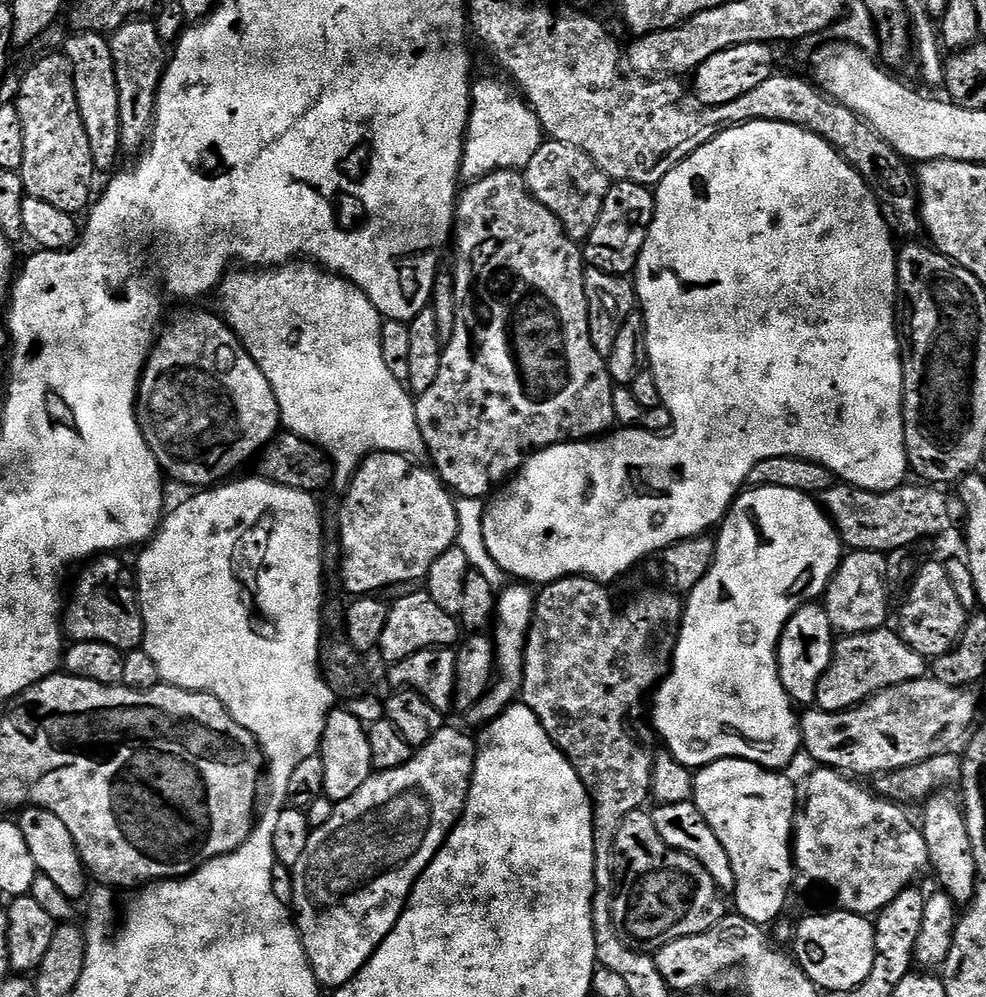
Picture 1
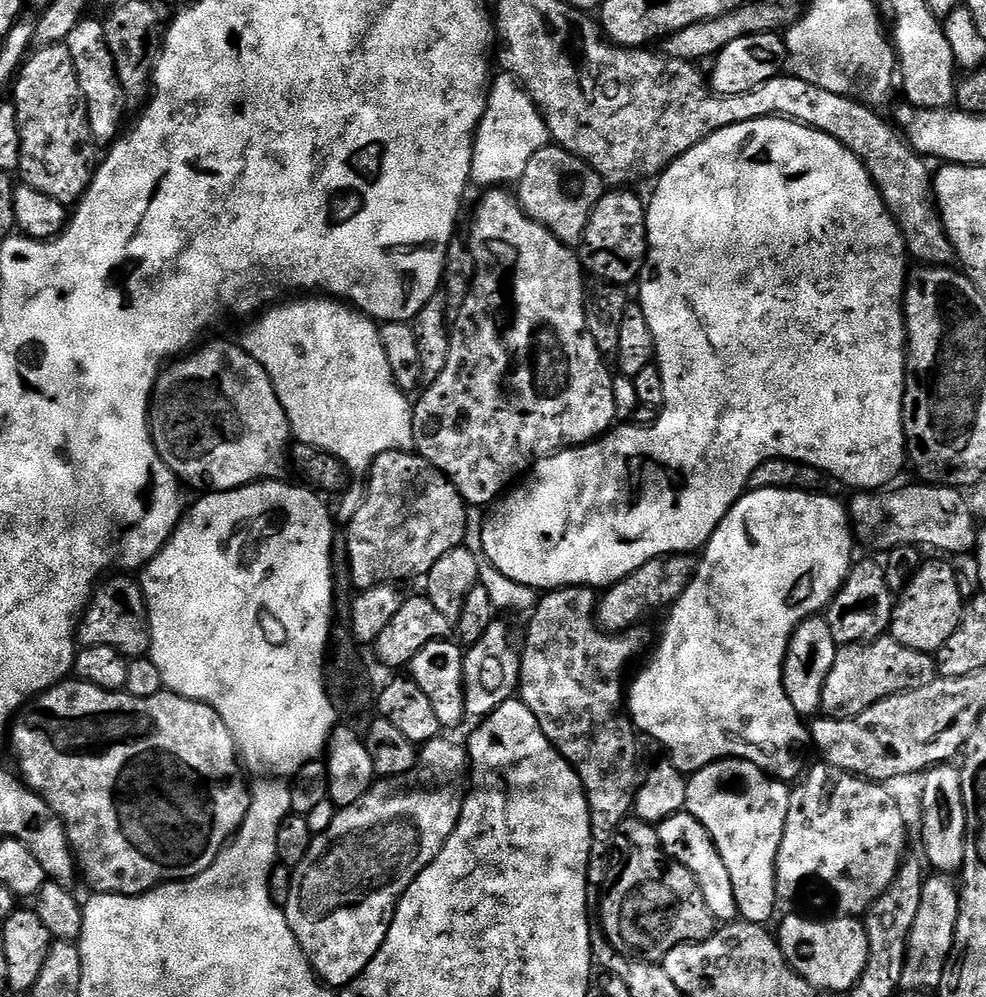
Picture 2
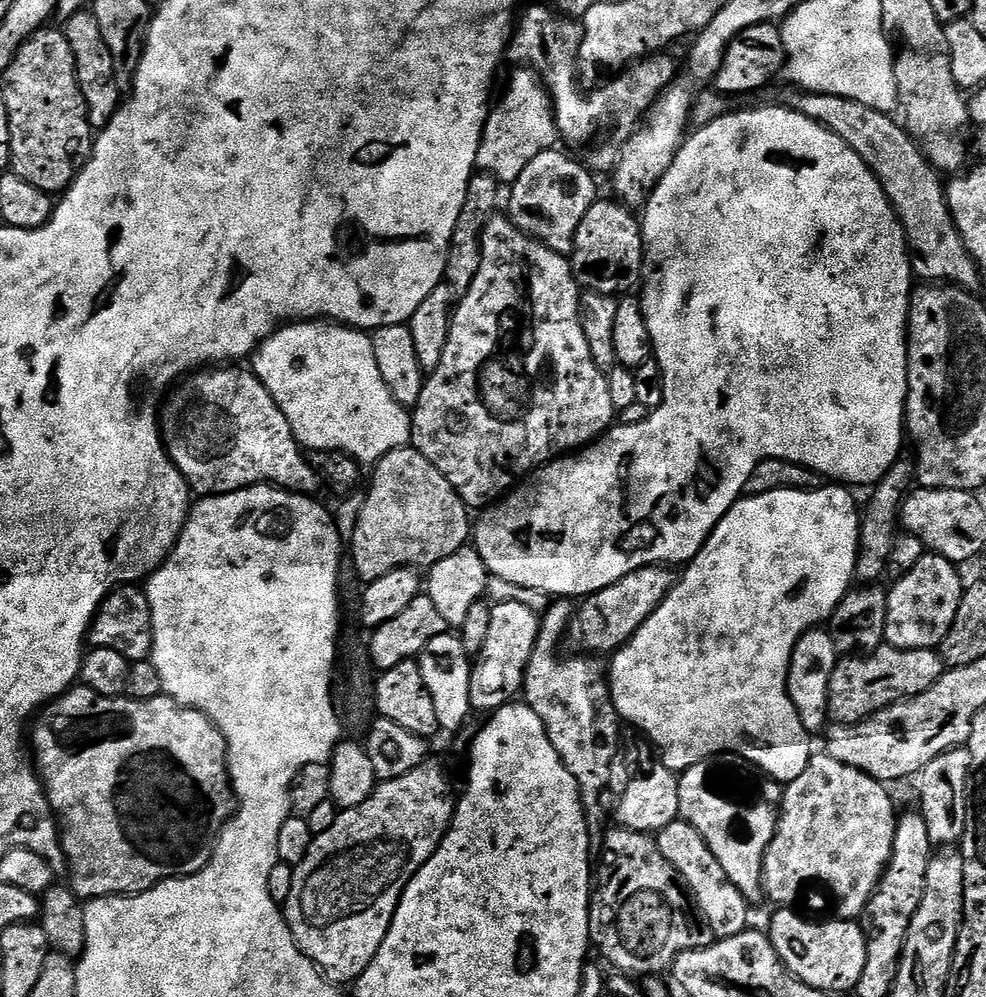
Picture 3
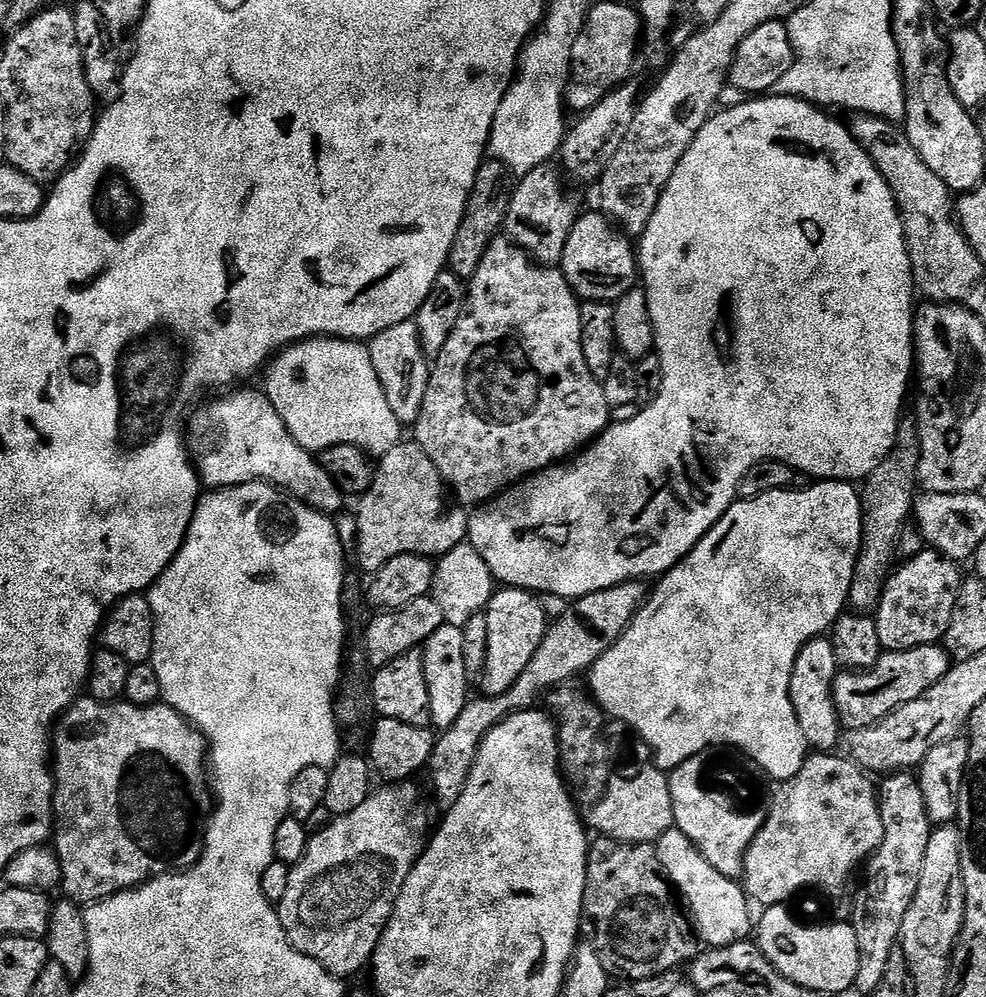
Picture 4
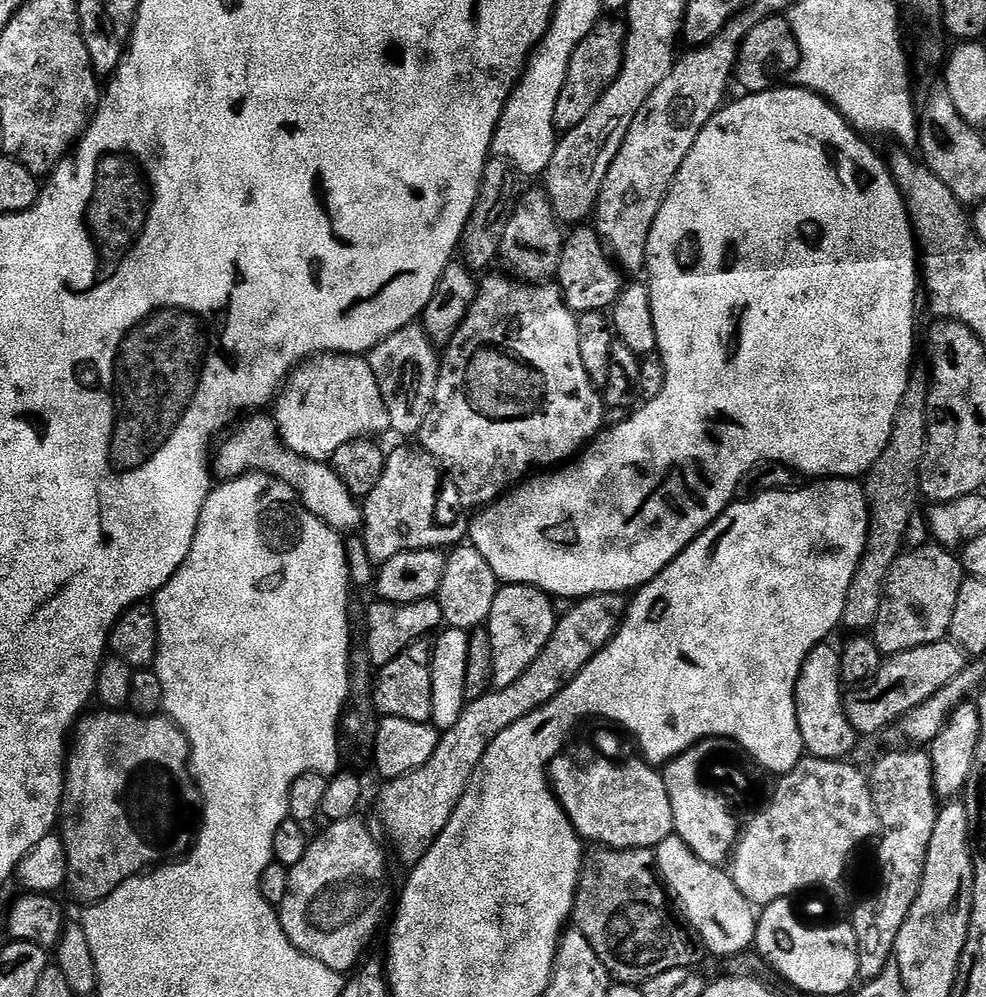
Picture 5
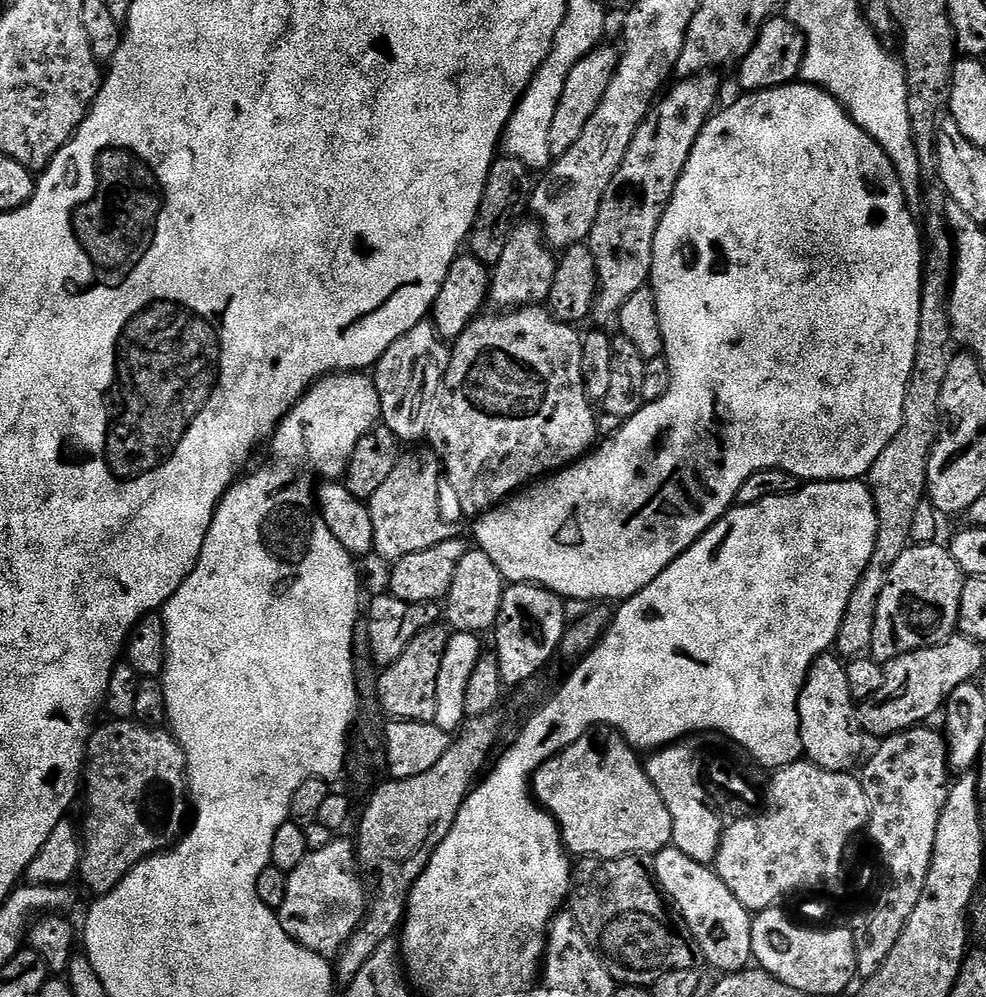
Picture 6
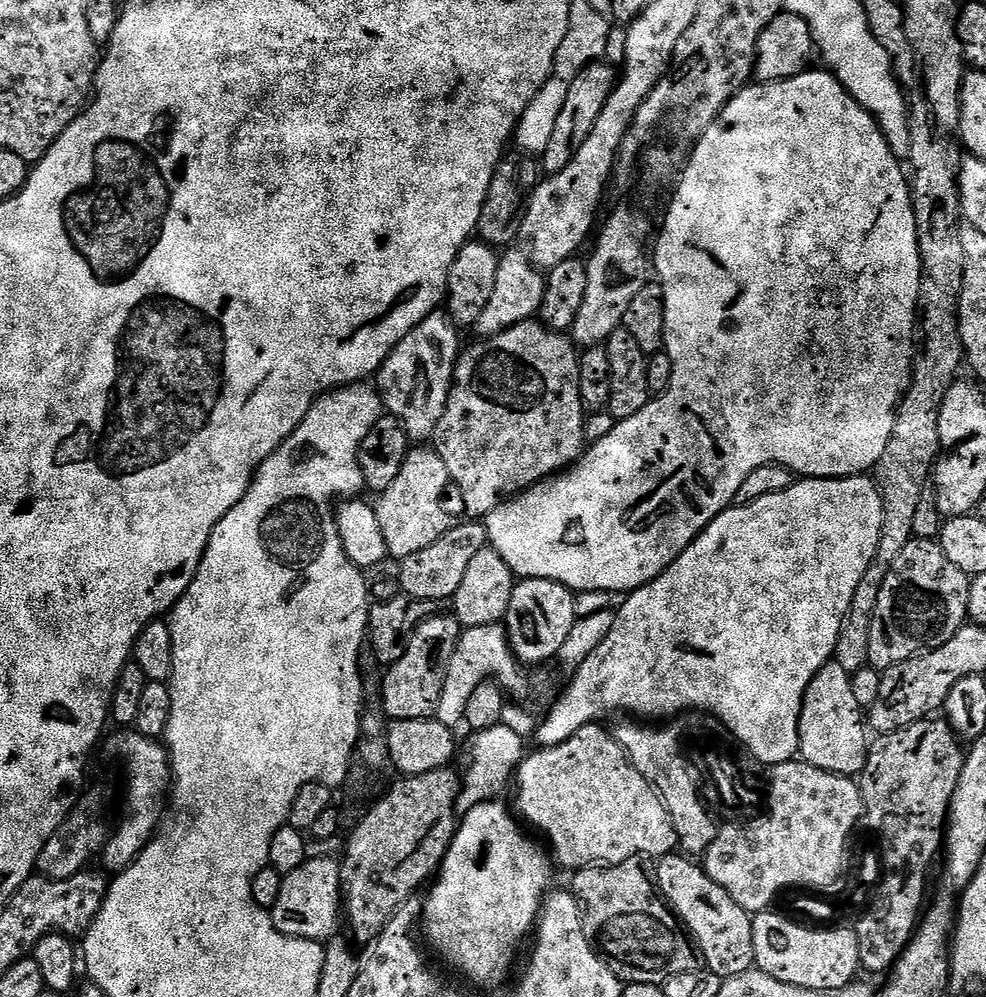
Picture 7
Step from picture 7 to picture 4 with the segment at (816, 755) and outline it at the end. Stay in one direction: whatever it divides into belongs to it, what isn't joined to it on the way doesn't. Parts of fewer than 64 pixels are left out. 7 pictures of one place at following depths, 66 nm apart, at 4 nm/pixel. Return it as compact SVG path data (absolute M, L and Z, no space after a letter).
M817 638L800 652L796 659L794 674L790 680L790 702L794 706L794 714L798 718L798 726L802 726L804 740L809 749L816 754L832 754L842 744L842 729L838 710L834 706L832 683L836 680L838 665L831 639Z

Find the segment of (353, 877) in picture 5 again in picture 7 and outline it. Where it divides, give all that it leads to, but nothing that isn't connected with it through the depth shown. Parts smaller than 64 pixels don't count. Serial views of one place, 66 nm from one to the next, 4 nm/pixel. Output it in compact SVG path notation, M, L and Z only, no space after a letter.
M316 856L305 860L298 870L284 877L278 902L270 909L278 932L302 938L327 942L337 935L336 923L342 920L342 893L340 890L340 860Z

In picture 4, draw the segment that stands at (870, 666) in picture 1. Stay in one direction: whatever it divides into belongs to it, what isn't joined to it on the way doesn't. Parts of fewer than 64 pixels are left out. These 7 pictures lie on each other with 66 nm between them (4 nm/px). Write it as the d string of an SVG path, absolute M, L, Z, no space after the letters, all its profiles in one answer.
M927 644L911 648L905 652L885 651L878 658L878 662L873 668L868 668L865 672L854 672L851 670L840 670L836 673L836 680L832 683L832 693L834 694L834 706L838 710L841 729L857 732L863 728L870 728L875 724L880 724L892 712L897 712L902 706L914 702L916 698L922 698L926 690L938 686L942 678L946 678L949 668L954 661L940 644Z

